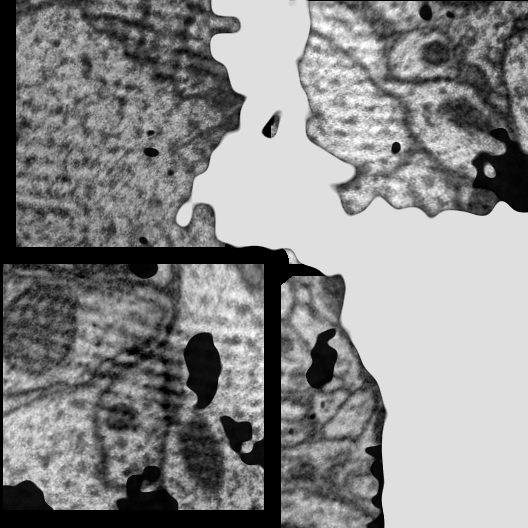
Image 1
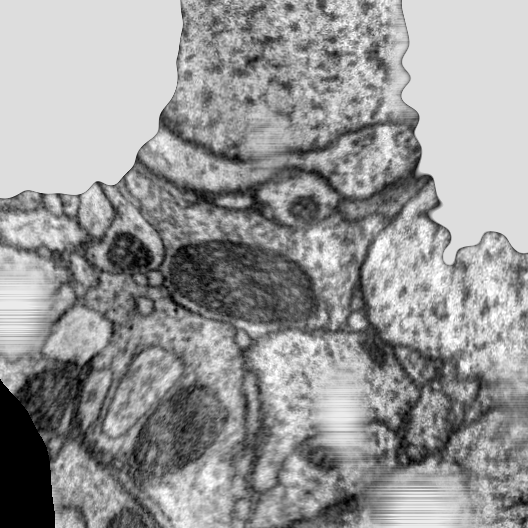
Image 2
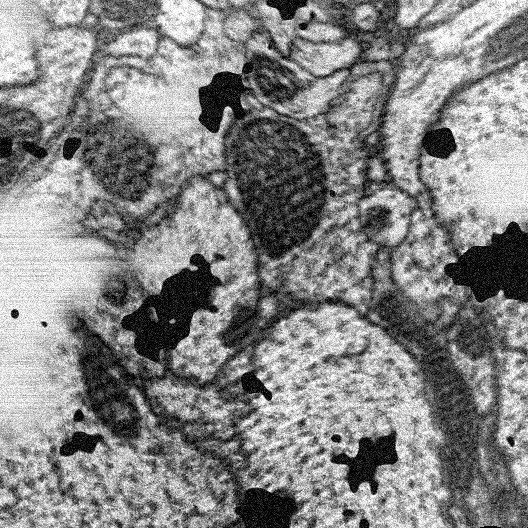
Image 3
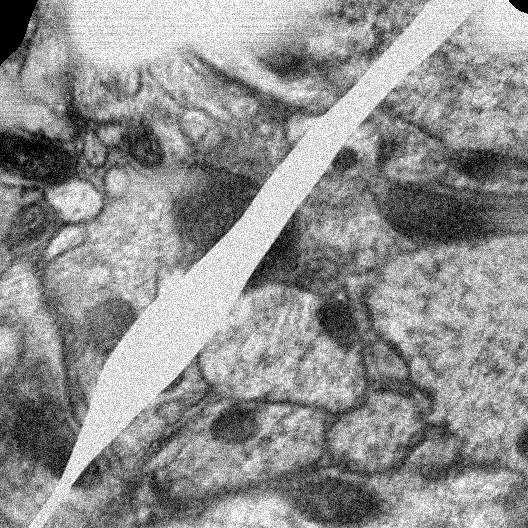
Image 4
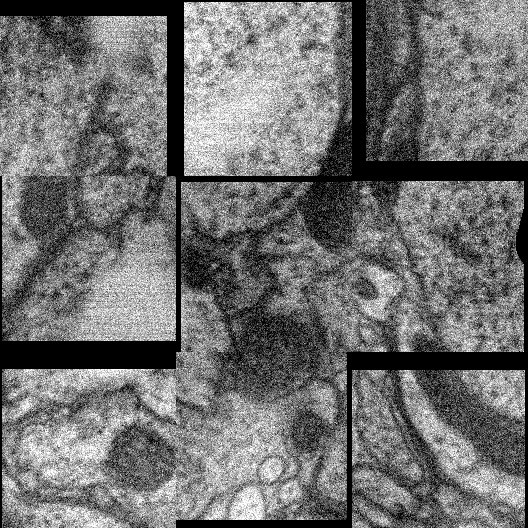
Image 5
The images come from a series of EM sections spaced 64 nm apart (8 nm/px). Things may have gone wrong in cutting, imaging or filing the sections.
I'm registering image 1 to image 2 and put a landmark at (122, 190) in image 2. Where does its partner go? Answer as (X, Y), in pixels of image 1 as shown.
(348, 460)

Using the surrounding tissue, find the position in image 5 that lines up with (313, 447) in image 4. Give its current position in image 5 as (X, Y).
(87, 236)

